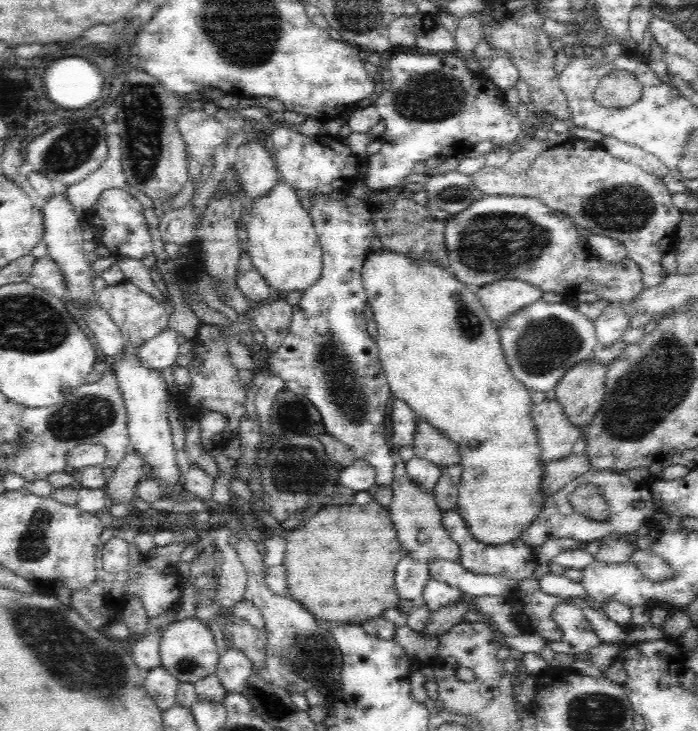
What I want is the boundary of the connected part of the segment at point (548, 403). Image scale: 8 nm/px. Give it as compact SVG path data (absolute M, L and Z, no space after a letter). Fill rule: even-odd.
M546 399L535 404L532 412L544 464L571 454L582 432L566 418L562 405L555 399Z

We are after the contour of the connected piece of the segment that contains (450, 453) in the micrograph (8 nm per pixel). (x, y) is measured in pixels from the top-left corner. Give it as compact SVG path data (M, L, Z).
M417 418L417 434L412 446L415 457L423 458L442 470L450 464L460 462L460 453L440 430L430 426L424 419Z

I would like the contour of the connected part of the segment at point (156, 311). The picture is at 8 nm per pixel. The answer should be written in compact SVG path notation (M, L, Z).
M129 281L110 285L99 293L100 308L108 313L112 322L127 336L128 342L136 348L150 342L167 326L169 315L162 307L161 299L152 297Z

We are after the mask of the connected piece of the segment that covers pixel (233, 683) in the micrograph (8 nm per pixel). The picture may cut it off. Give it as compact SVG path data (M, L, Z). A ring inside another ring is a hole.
M230 647L220 658L216 675L220 677L224 690L240 693L240 688L253 676L254 667L248 657L240 650Z

